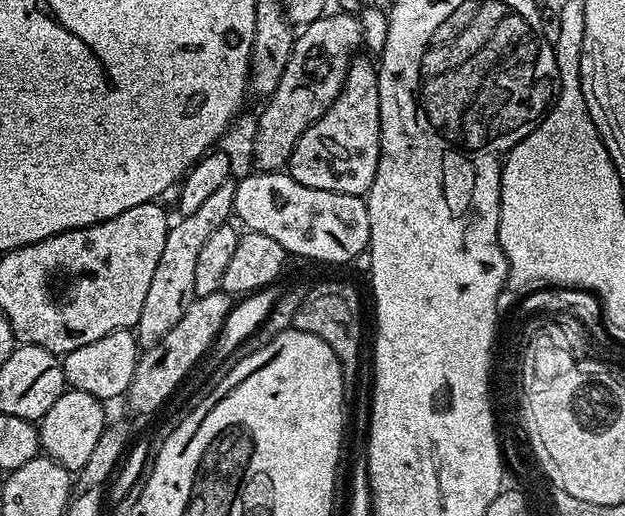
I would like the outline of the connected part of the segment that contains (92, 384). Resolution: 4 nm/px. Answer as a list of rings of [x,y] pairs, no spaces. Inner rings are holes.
[[[130,329],[115,330],[79,346],[79,350],[64,353],[61,368],[65,371],[66,385],[74,392],[91,394],[96,400],[110,402],[116,396],[124,397],[135,378],[135,366],[139,359],[139,345],[136,335]]]

